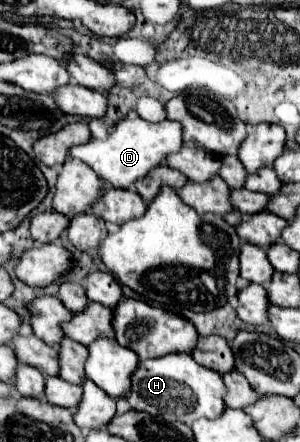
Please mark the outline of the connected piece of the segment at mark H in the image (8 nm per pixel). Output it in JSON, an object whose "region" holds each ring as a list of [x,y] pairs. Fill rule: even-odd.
{"region":[[[167,354],[161,358],[141,360],[137,370],[131,374],[131,388],[123,396],[133,410],[149,412],[151,416],[161,414],[167,422],[185,422],[197,418],[215,418],[223,414],[223,380],[221,374],[197,364],[191,354]]]}

